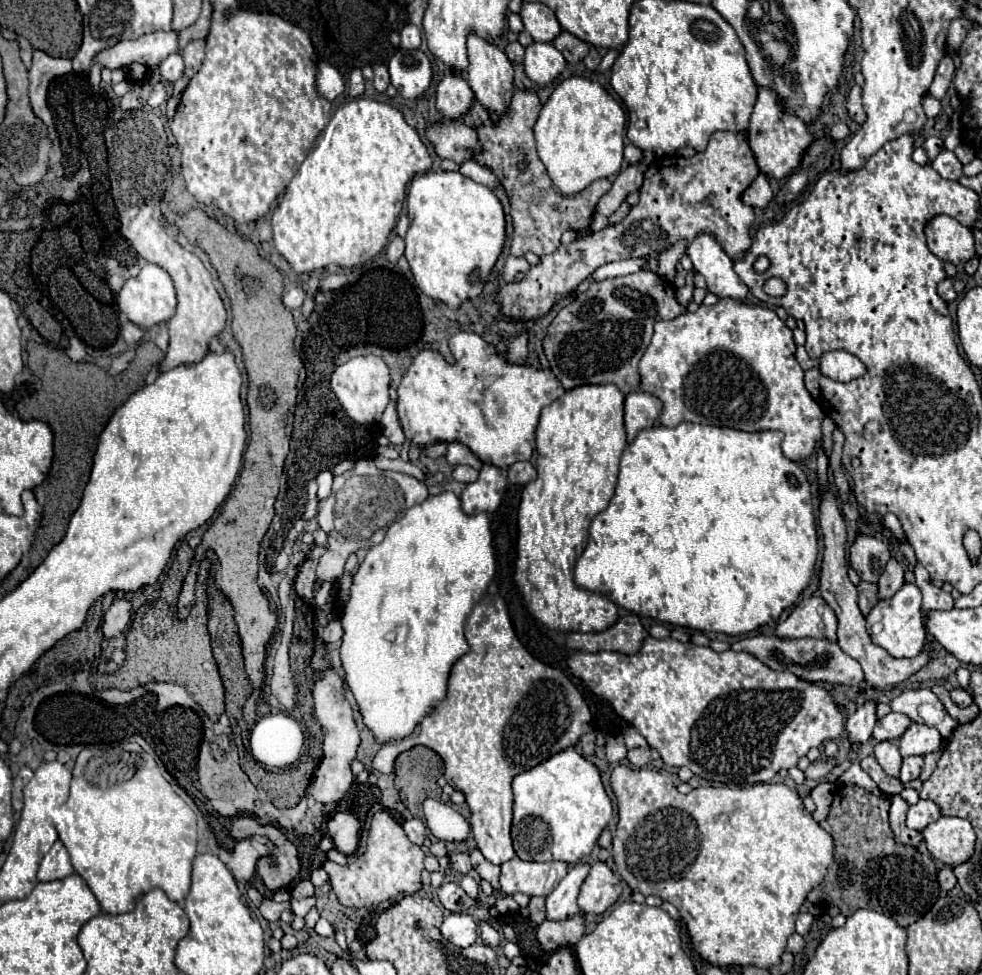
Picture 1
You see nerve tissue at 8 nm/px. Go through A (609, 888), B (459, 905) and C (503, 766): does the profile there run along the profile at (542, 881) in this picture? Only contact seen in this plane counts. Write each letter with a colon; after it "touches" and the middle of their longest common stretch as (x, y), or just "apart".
A: apart
B: apart
C: touches (508, 860)

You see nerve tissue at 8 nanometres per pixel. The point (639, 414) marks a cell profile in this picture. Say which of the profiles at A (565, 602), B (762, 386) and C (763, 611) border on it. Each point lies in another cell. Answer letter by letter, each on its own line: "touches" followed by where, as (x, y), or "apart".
A: touches (623, 420)
B: touches (657, 401)
C: touches (640, 431)

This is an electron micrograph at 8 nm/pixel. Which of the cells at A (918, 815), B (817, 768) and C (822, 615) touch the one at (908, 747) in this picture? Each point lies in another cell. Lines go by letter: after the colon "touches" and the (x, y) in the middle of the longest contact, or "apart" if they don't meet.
A: apart
B: apart
C: apart

